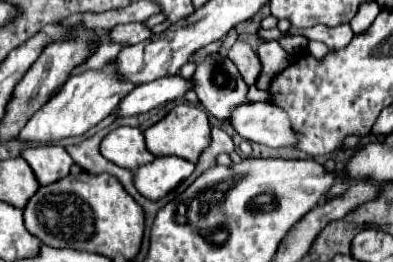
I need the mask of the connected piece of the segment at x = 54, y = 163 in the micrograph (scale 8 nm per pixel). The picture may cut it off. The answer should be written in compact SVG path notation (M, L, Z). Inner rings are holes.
M43 144L35 148L25 148L21 152L21 158L27 160L27 164L31 166L41 186L47 186L49 182L57 182L65 178L73 166L71 156L59 144Z

